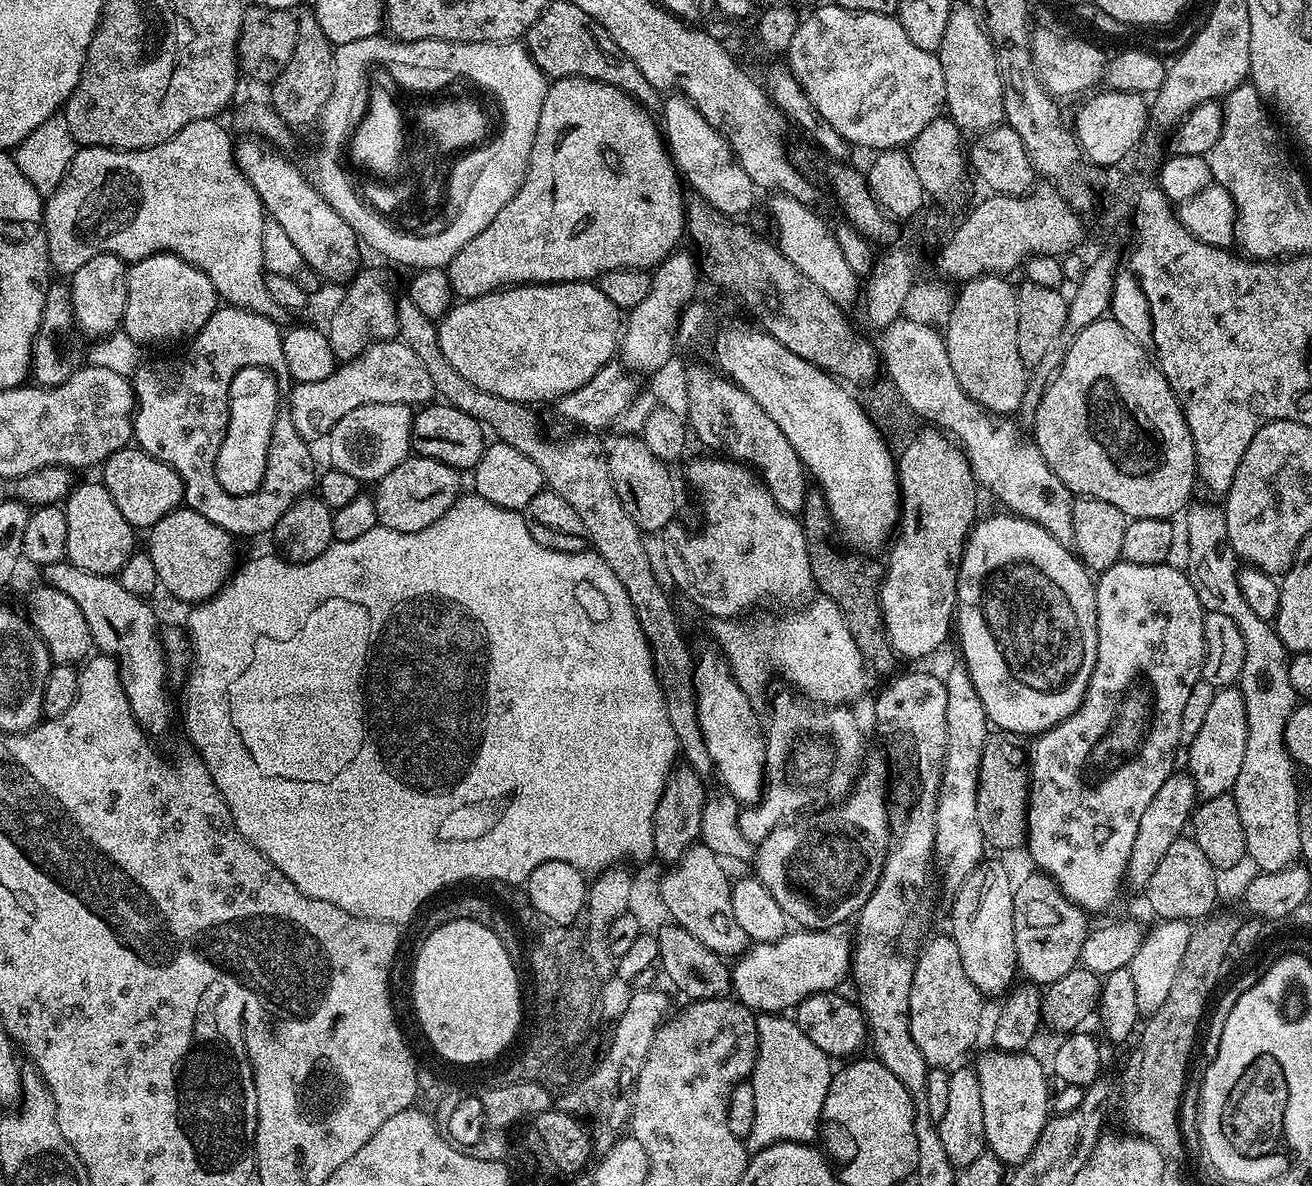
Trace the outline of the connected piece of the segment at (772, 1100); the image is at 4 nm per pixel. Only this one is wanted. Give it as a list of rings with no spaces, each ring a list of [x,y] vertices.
[[[761,1013],[756,1019],[756,1033],[759,1042],[756,1044],[755,1066],[750,1077],[754,1090],[754,1124],[744,1139],[745,1147],[749,1153],[755,1154],[782,1141],[796,1143],[813,1141],[818,1134],[821,1108],[825,1104],[829,1084],[834,1075],[831,1057],[819,1050],[810,1038],[806,1038],[795,1019],[784,1014]]]

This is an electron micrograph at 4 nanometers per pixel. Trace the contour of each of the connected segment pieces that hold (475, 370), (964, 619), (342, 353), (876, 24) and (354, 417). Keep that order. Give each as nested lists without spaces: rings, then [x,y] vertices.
[[[571,280],[565,284],[522,284],[501,288],[495,292],[487,292],[485,296],[479,296],[473,300],[460,300],[453,303],[452,309],[438,324],[438,342],[442,346],[442,354],[446,354],[446,362],[450,362],[450,366],[454,366],[454,370],[458,370],[458,374],[462,374],[462,378],[466,378],[466,382],[478,386],[478,390],[486,390],[495,396],[516,400],[519,404],[529,406],[536,406],[539,400],[559,401],[561,396],[590,382],[590,378],[594,378],[594,374],[598,374],[598,370],[606,367],[617,355],[621,335],[621,309],[616,308],[614,302],[610,302],[610,298],[606,298],[606,294],[602,294],[602,290],[595,283],[587,280]]]
[[[1003,514],[1004,516],[988,516],[977,519],[973,524],[968,540],[964,544],[964,553],[960,559],[958,582],[956,583],[956,611],[954,613],[954,632],[960,635],[960,652],[964,655],[963,667],[968,670],[974,690],[978,690],[978,698],[982,698],[982,706],[986,710],[989,721],[997,729],[1005,732],[1018,732],[1025,738],[1035,737],[1047,732],[1049,728],[1060,724],[1084,700],[1090,678],[1094,674],[1094,662],[1098,654],[1098,626],[1096,625],[1096,585],[1093,573],[1089,572],[1079,556],[1067,544],[1060,544],[1042,526],[1021,516]]]
[[[366,268],[357,271],[356,275],[351,277],[347,285],[349,288],[344,292],[344,301],[333,310],[332,317],[326,325],[328,341],[337,361],[340,362],[353,360],[371,344],[380,340],[391,340],[398,332],[397,297],[388,293],[387,286],[380,281],[380,276],[374,269]]]
[[[828,2],[801,19],[798,30],[794,30],[794,38],[788,47],[786,59],[788,59],[787,67],[796,77],[796,81],[800,83],[801,90],[808,95],[810,102],[818,110],[818,114],[822,114],[822,118],[826,122],[830,122],[830,126],[834,126],[834,130],[838,130],[838,134],[842,134],[842,138],[846,138],[853,146],[861,144],[864,148],[876,148],[875,150],[896,150],[901,146],[911,145],[912,140],[918,138],[918,134],[922,134],[922,130],[926,130],[928,123],[937,119],[945,107],[946,78],[942,74],[939,55],[922,50],[922,46],[914,46],[914,42],[910,42],[910,38],[906,38],[906,30],[902,30],[899,19],[892,14],[851,12],[845,8],[839,8],[834,2]]]
[[[367,404],[358,410],[350,410],[350,414],[339,420],[326,437],[331,467],[354,474],[361,482],[379,482],[413,451],[413,415],[413,409],[406,404]]]

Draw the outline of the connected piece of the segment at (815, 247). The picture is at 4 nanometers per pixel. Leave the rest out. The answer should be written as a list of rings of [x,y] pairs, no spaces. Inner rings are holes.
[[[783,194],[773,195],[773,200],[768,204],[768,212],[772,215],[772,224],[776,227],[774,243],[780,253],[787,258],[826,298],[830,298],[841,306],[857,303],[858,277],[854,270],[850,270],[846,257],[842,254],[842,246],[838,246],[833,225],[828,225],[822,217],[818,216],[809,205],[796,200],[793,196]],[[856,292],[856,296],[855,296]]]

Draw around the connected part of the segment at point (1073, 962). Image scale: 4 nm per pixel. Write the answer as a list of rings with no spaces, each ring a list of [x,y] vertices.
[[[1035,875],[1026,877],[1021,884],[1019,881],[1012,894],[1016,963],[1025,981],[1047,986],[1080,964],[1080,951],[1090,923],[1084,909],[1069,902],[1053,885],[1051,876]]]

